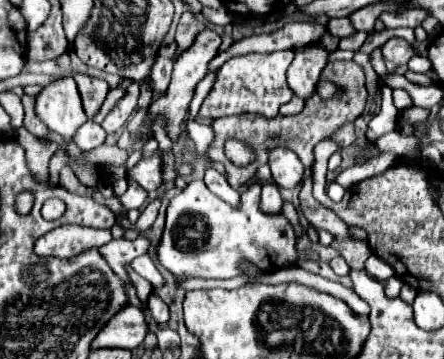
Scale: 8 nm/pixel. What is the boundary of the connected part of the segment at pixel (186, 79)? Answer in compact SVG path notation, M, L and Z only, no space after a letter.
M203 29L203 31L195 37L193 45L177 55L177 59L175 59L175 63L173 63L173 73L171 73L171 83L169 83L167 93L149 105L149 115L151 115L151 119L155 119L157 115L165 115L165 117L167 117L169 123L167 123L165 129L167 129L167 135L169 135L171 141L177 141L177 137L179 137L179 133L181 133L179 125L181 125L181 121L183 121L185 115L187 115L189 103L191 103L191 99L193 99L193 95L195 95L195 87L197 87L197 83L207 75L207 71L209 71L209 61L219 53L219 45L221 45L221 37L219 37L213 29Z

